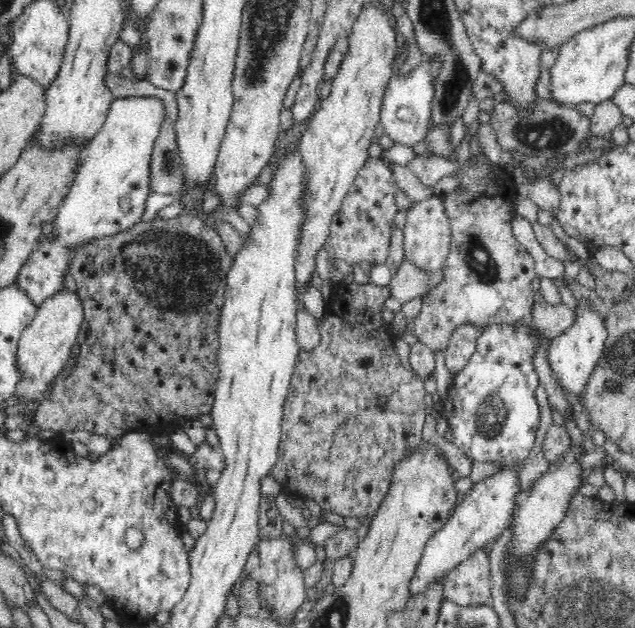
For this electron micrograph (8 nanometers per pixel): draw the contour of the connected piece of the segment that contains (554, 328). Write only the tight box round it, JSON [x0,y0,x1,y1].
[531,302,575,339]

